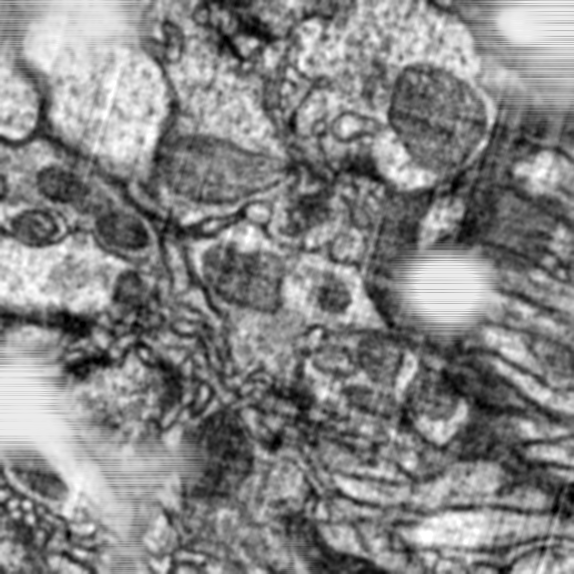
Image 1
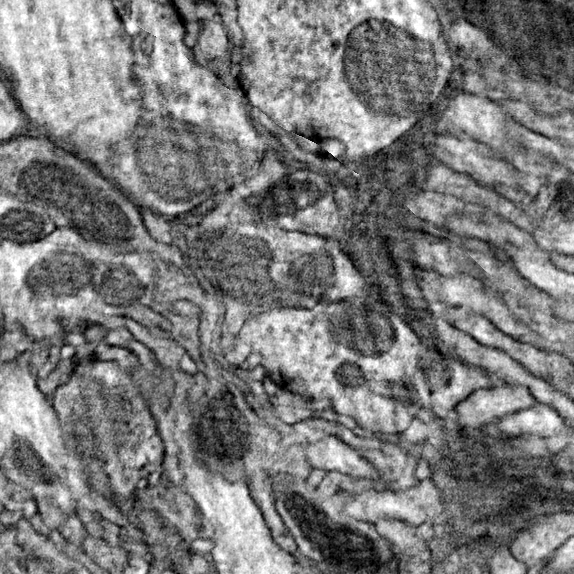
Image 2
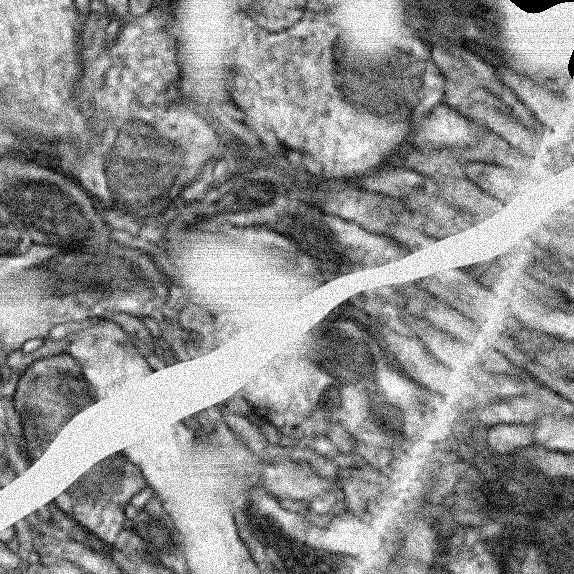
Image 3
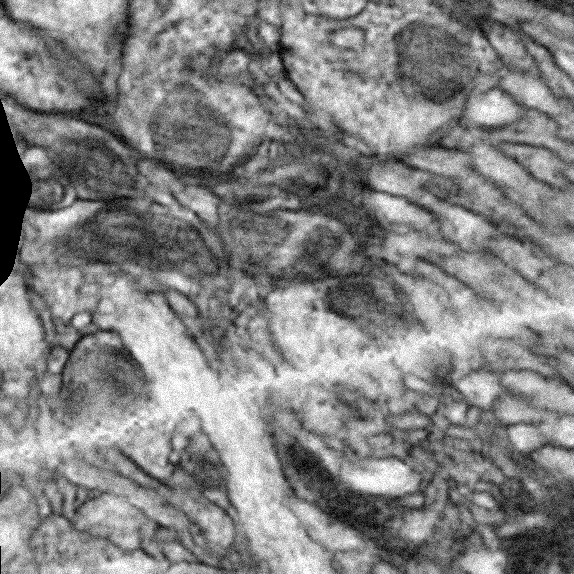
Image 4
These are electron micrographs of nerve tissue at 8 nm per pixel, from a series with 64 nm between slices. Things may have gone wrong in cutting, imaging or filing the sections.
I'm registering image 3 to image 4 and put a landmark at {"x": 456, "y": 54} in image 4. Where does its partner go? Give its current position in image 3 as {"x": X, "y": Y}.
{"x": 396, "y": 64}

